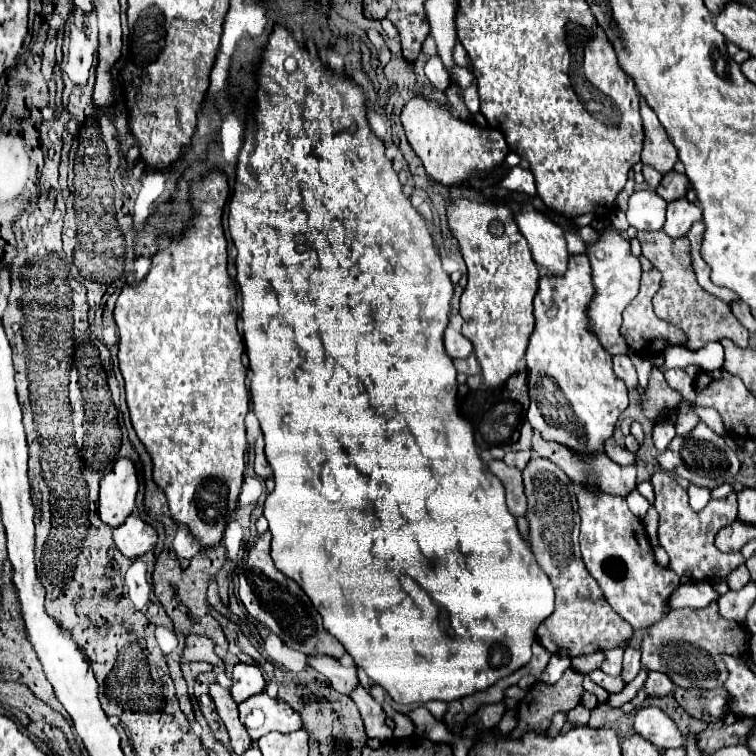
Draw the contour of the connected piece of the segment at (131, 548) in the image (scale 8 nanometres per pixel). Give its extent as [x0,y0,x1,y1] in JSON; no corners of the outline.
[113,511,157,559]

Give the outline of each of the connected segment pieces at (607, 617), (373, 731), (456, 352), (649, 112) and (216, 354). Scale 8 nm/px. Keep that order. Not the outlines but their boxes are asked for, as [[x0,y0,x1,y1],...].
[[523,457,633,657],[349,687,393,743],[445,327,473,359],[641,99,679,173],[115,169,249,549]]

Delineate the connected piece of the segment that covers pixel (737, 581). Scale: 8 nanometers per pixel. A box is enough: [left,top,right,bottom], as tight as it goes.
[725,565,751,591]

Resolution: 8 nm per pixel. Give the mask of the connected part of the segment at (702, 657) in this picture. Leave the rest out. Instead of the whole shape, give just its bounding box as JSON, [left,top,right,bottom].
[641,603,749,689]

